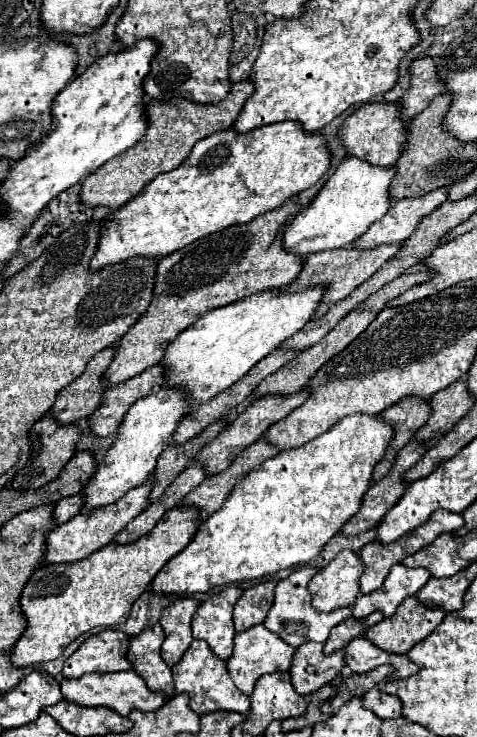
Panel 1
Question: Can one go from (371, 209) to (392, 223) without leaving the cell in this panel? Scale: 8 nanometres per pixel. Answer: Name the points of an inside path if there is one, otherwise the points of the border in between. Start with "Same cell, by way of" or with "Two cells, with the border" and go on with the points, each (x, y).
Two cells, with the border (351, 246), (357, 238), (360, 238), (367, 232), (369, 226), (372, 226), (377, 220), (380, 220), (388, 213), (393, 202)

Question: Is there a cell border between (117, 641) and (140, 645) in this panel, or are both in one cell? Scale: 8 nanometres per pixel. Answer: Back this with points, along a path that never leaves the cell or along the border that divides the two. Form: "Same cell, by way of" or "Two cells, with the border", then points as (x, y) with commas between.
Two cells, with the border (130, 637), (127, 658), (129, 658), (130, 661), (132, 661), (134, 669)

